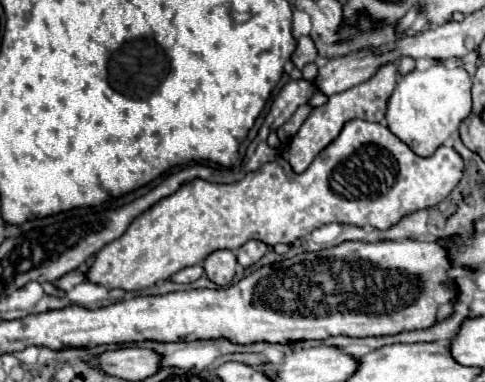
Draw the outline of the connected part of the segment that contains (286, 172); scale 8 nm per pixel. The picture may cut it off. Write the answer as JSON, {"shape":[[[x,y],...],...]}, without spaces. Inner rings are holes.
{"shape":[[[351,120],[303,174],[293,174],[289,162],[279,158],[279,162],[263,164],[259,170],[253,170],[243,180],[233,184],[213,184],[199,178],[191,180],[175,194],[159,200],[149,212],[143,212],[139,218],[135,218],[121,238],[103,246],[103,250],[95,254],[95,262],[87,266],[85,278],[107,290],[119,288],[133,292],[143,290],[159,280],[167,280],[187,266],[201,264],[215,250],[223,248],[237,252],[237,248],[249,240],[261,240],[267,246],[275,246],[279,242],[291,244],[297,238],[305,238],[313,230],[333,222],[389,230],[391,226],[399,224],[403,216],[443,202],[459,184],[461,174],[463,160],[449,146],[441,146],[431,158],[419,158],[407,144],[395,138],[385,124]]]}

